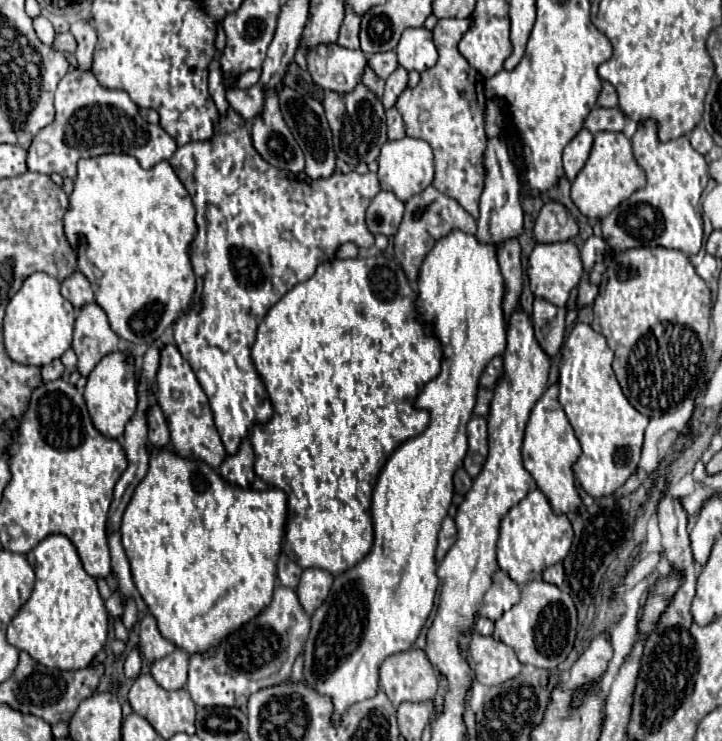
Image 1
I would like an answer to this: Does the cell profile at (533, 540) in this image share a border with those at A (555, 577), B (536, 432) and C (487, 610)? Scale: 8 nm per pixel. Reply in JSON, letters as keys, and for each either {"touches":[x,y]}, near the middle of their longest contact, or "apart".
{"A":{"touches":[549,567]},"B":{"touches":[549,503]},"C":{"touches":[509,577]}}

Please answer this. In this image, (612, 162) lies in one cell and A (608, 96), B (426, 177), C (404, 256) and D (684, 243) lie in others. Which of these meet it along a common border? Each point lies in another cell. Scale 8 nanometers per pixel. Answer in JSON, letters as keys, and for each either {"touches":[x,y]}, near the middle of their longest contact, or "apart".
{"A":"apart","B":"apart","C":"apart","D":{"touches":[637,189]}}

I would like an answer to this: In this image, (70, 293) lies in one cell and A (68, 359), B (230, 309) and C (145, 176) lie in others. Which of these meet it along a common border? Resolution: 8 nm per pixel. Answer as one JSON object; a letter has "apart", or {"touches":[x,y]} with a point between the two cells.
{"A":"apart","B":"apart","C":{"touches":[88,281]}}

